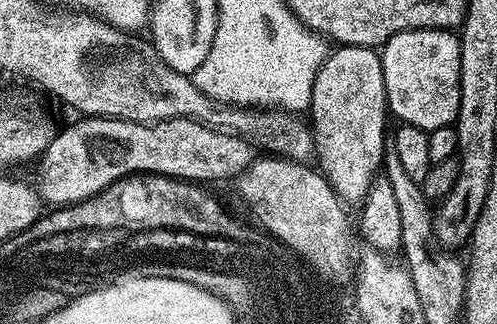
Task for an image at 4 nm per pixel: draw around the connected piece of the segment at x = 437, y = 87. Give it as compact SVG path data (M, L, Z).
M424 27L418 31L400 31L384 43L379 54L383 65L385 101L392 118L394 115L397 121L410 123L427 132L456 124L461 88L459 85L461 41L452 30Z

